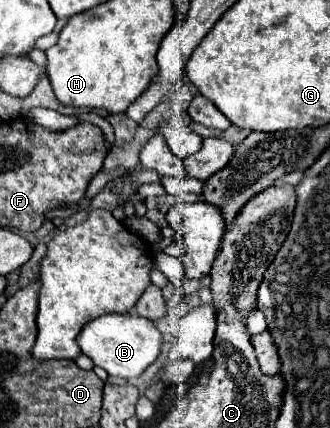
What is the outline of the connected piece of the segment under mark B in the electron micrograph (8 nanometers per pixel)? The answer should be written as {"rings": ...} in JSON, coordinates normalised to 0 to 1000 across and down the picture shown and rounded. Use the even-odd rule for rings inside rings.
{"rings":[[[327,731],[273,750],[236,783],[236,806],[255,829],[267,829],[285,853],[309,857],[327,876],[400,886],[430,876],[485,829],[497,792],[473,769],[467,750],[406,736],[406,731]]]}

